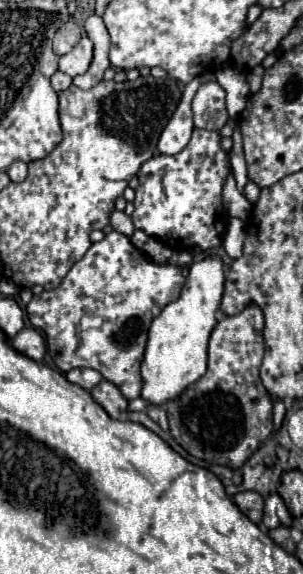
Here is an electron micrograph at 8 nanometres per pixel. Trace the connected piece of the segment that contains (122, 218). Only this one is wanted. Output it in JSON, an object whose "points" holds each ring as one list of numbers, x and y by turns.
{"points":[[114,210,114,212,110,214,110,224,112,224,112,228,114,228,116,232,120,232,120,234,132,236,132,232,134,232,134,226,132,226,132,220,130,220,130,216,126,216,124,212,118,212,118,210]]}

